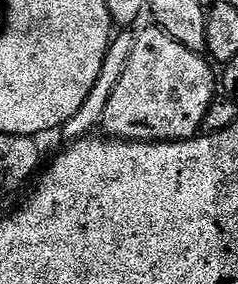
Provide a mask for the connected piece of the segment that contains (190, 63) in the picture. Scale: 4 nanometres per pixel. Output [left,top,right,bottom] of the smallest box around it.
[101,24,217,142]

